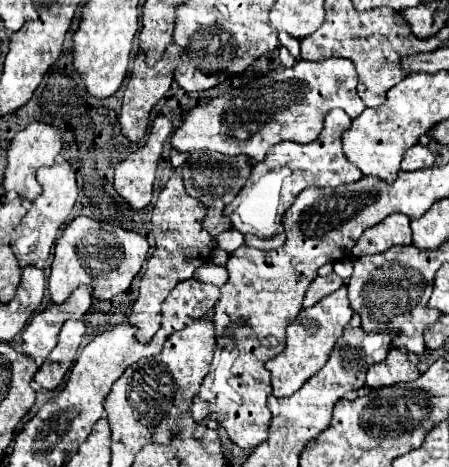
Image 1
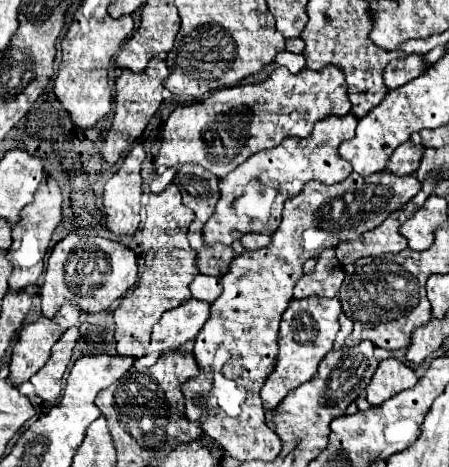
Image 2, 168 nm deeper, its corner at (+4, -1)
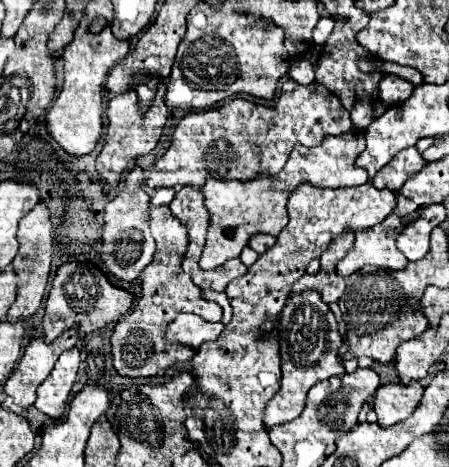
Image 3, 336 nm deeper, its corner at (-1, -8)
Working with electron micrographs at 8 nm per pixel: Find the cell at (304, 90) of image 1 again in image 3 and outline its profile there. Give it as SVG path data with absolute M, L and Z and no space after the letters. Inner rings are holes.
M287 80L281 86L279 98L273 106L261 106L253 104L243 98L233 98L221 108L215 110L205 110L205 112L191 112L187 114L175 128L173 140L169 150L153 164L153 170L149 174L149 186L151 188L173 188L177 184L181 186L193 186L201 188L203 180L207 176L215 180L239 180L239 182L249 182L259 176L275 176L287 162L289 152L293 150L295 144L303 144L307 148L319 146L325 136L341 136L347 130L351 130L353 122L349 118L349 112L343 108L339 98L323 88L319 82L313 82L309 86L301 86L295 80Z

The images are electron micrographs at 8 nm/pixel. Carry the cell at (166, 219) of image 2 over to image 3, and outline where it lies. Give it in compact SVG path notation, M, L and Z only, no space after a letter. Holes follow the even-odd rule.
M151 206L149 226L151 236L157 244L153 262L141 274L141 296L137 298L131 312L115 324L111 336L113 368L121 376L129 378L149 378L159 370L171 368L177 362L189 362L195 356L195 348L165 340L165 330L179 312L199 314L207 322L221 322L223 316L221 306L203 300L201 290L181 270L181 260L187 250L187 228L183 228L183 224L179 224L179 220L171 216L171 210L167 206Z

